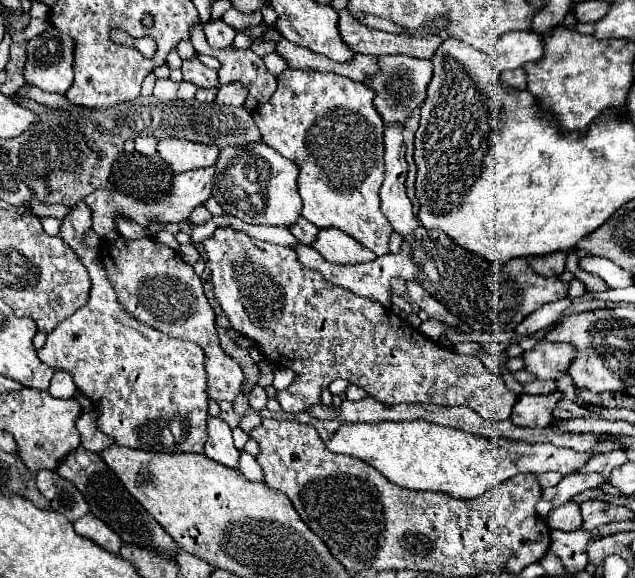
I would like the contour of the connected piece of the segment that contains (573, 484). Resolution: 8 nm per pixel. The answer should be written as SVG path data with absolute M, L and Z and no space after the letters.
M573 472L573 474L567 474L559 484L557 484L557 494L553 498L553 506L549 514L565 504L569 500L569 496L575 496L583 490L597 490L601 488L603 484L607 484L607 478L601 476L601 474L583 474L583 472Z

